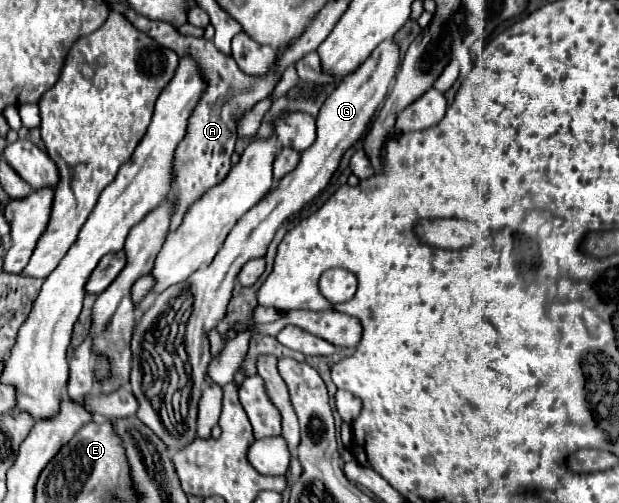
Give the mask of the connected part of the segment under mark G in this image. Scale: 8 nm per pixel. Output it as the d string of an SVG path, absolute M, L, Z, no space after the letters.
M389 38L385 40L381 46L377 46L377 50L373 50L373 58L365 60L365 66L361 66L361 70L355 70L353 74L349 74L349 78L343 78L329 94L329 98L325 100L325 104L319 110L317 116L317 140L313 142L313 146L309 146L303 154L301 160L297 164L297 168L293 172L289 172L285 178L279 180L277 188L267 194L257 206L253 206L253 210L249 210L249 214L245 214L245 218L241 218L241 222L237 222L237 226L231 230L229 238L225 240L225 246L219 250L217 258L207 266L197 270L197 274L193 274L189 278L189 290L193 294L193 312L189 316L187 322L187 336L185 336L185 344L187 344L187 354L191 354L191 380L193 380L193 392L191 392L191 400L189 400L189 418L185 420L185 430L181 434L173 434L167 430L167 426L163 424L159 412L151 406L149 398L145 396L143 388L141 388L141 376L143 376L143 368L141 368L141 350L143 350L143 340L145 334L151 330L151 320L153 314L147 312L143 316L143 320L139 322L135 334L133 334L133 342L131 342L131 350L133 350L133 368L131 368L131 390L133 394L137 394L139 400L139 410L137 416L153 430L157 432L157 436L167 442L171 454L175 454L181 446L187 446L193 438L195 438L195 420L197 420L197 402L201 396L201 390L205 386L205 372L209 366L209 342L207 342L207 330L215 328L219 324L219 320L225 316L225 308L227 302L231 298L231 290L233 290L233 282L235 276L239 274L239 270L243 268L245 262L249 262L251 258L263 256L267 252L269 242L273 240L277 228L295 212L299 212L309 200L313 200L331 180L333 172L339 166L341 156L363 136L363 132L367 130L367 124L371 120L371 116L375 114L377 106L383 102L383 98L387 96L389 84L395 78L397 72L397 64L399 64L399 50L395 46L395 42Z

